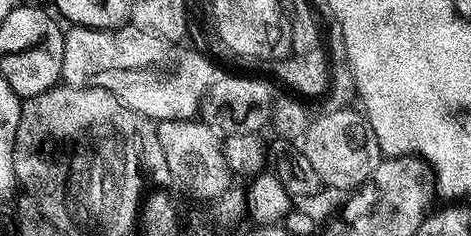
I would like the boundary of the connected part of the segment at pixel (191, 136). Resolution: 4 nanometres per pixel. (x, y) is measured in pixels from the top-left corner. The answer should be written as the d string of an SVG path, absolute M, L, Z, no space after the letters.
M164 119L157 124L157 129L175 184L187 187L192 194L199 195L202 201L216 197L231 186L232 174L225 163L219 136L211 124L194 119Z

